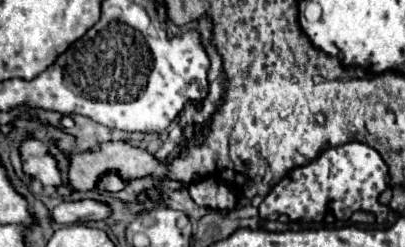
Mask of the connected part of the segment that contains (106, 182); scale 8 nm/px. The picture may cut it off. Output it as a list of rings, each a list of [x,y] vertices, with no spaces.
[[[105,173],[99,179],[97,184],[99,191],[107,191],[110,193],[116,193],[125,188],[124,181],[114,173]]]

